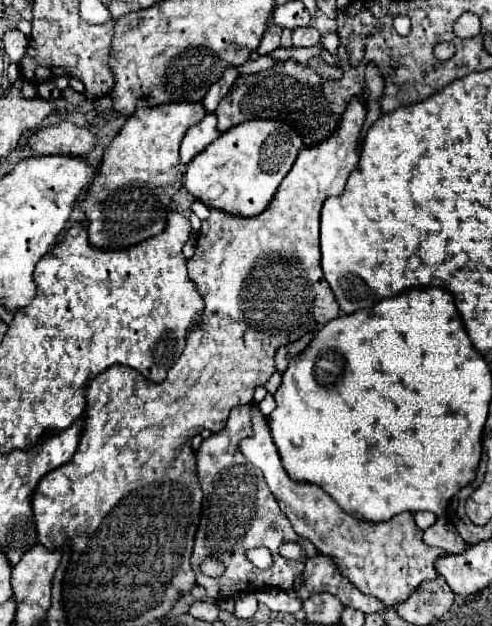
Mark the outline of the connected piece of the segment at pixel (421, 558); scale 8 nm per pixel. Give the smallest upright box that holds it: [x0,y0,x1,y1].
[241,404,445,610]

